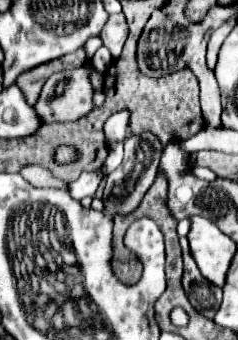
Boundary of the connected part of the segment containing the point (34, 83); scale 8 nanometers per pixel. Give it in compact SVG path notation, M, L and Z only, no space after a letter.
M59 58L55 62L45 62L41 66L35 66L35 70L29 70L23 72L17 80L17 84L20 86L27 98L27 104L35 104L39 94L41 94L41 88L43 88L43 82L55 72L55 70L63 70L63 68L71 68L71 64L65 62L65 58Z

